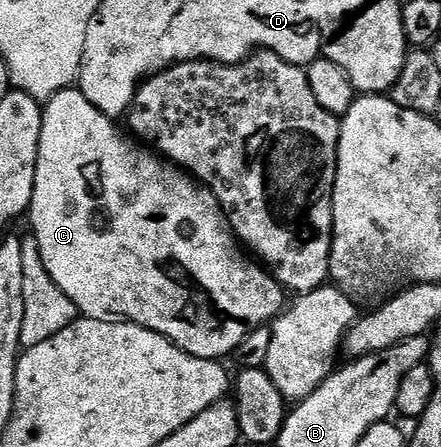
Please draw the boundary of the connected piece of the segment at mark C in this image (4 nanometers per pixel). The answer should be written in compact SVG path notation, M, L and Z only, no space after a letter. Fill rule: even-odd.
M78 88L54 94L45 104L41 124L41 144L37 152L37 180L33 184L33 200L29 211L29 219L31 218L29 230L35 234L37 243L40 244L41 259L45 262L46 271L56 282L57 287L69 296L82 317L136 322L138 326L144 326L165 336L173 345L198 358L223 360L226 354L227 357L234 355L241 340L245 340L249 332L253 332L258 326L274 323L283 313L285 309L283 285L271 275L270 270L249 256L248 251L231 230L217 196L208 186L192 178L187 171L179 169L174 162L168 162L154 149L144 148L134 137L126 133L123 135L115 126L118 125L112 119L106 118L101 111L93 108L93 104L89 104L89 100L85 100L85 96Z

